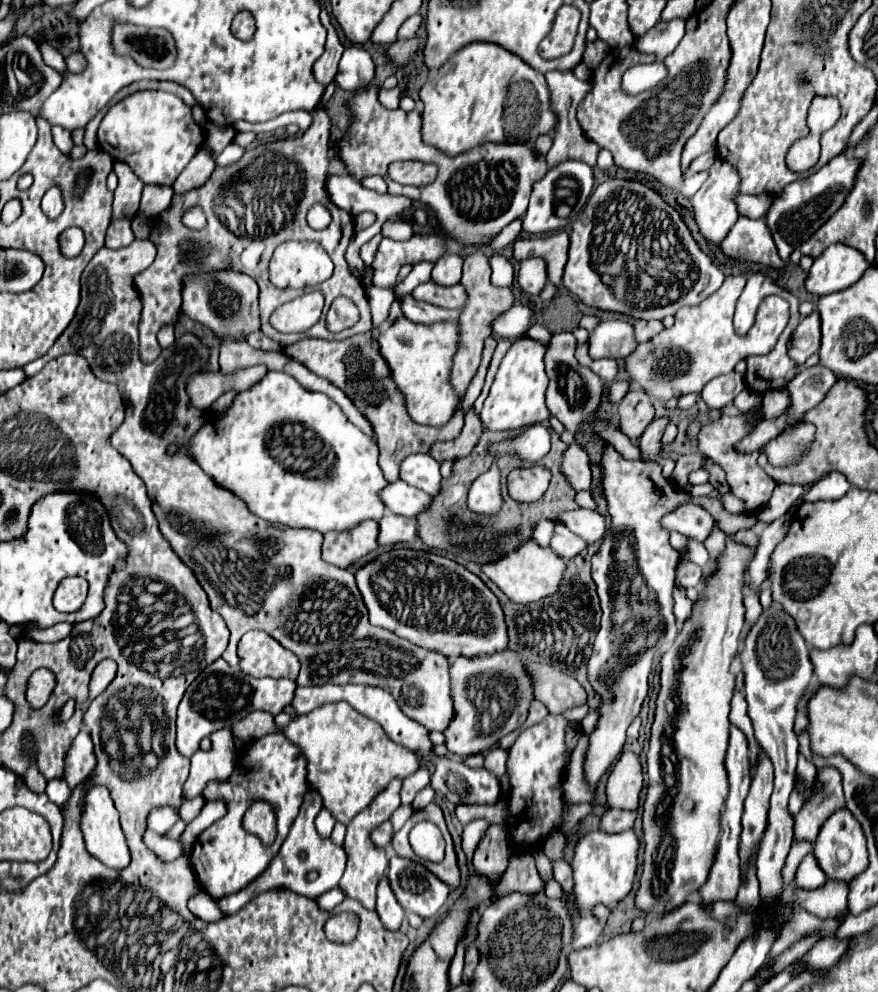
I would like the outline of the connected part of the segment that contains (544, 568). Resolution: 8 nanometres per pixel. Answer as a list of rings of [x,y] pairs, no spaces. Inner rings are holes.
[[[534,540],[520,544],[516,550],[504,554],[502,558],[488,562],[482,566],[482,572],[512,600],[518,604],[536,602],[552,592],[556,592],[562,574],[564,574],[564,560],[556,556],[550,548],[540,548]]]

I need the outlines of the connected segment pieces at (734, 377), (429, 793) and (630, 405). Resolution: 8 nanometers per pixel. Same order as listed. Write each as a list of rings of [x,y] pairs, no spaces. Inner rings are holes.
[[[730,372],[726,376],[720,376],[720,378],[714,378],[712,382],[708,382],[708,386],[704,386],[704,390],[702,390],[702,398],[708,404],[708,408],[724,408],[744,388],[746,388],[744,376]]]
[[[428,786],[428,788],[424,788],[424,790],[414,798],[412,806],[414,806],[414,810],[422,810],[422,808],[426,808],[432,800],[434,800],[434,790]]]
[[[630,390],[620,402],[618,414],[622,434],[626,434],[632,442],[636,442],[644,434],[648,424],[654,420],[652,398],[648,398],[648,394],[644,394],[642,390]]]

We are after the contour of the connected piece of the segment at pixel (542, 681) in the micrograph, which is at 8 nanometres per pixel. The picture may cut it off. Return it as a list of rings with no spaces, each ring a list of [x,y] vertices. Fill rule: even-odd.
[[[526,662],[526,670],[532,678],[532,690],[550,714],[562,714],[566,708],[587,702],[584,688],[568,674],[554,670],[548,664]]]

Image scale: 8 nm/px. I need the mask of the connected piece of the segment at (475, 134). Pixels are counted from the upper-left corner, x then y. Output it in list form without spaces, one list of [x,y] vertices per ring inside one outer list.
[[[476,42],[468,44],[456,54],[452,54],[446,64],[436,70],[428,82],[420,90],[420,98],[424,102],[422,112],[422,140],[428,146],[438,148],[446,156],[464,154],[484,142],[496,144],[514,144],[528,142],[528,138],[512,138],[508,130],[504,130],[504,102],[508,102],[508,94],[512,90],[520,90],[520,86],[532,86],[536,90],[536,102],[540,102],[540,118],[536,118],[536,126],[528,130],[530,142],[534,142],[540,134],[552,134],[556,130],[556,114],[552,112],[550,90],[544,74],[536,72],[516,54],[504,50],[502,46]]]

